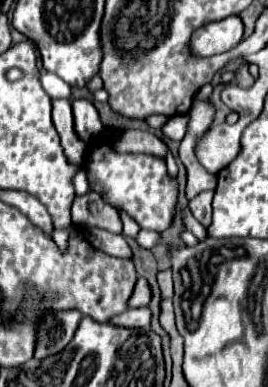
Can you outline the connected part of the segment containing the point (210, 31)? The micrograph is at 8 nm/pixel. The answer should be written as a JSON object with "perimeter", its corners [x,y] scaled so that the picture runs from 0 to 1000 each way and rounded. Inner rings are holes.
{"perimeter":[[[851,41],[836,52],[761,62],[716,88],[701,129],[716,145],[739,145],[739,150],[776,150],[776,145],[851,134],[896,109],[903,78],[910,78],[910,62],[888,41]]]}

